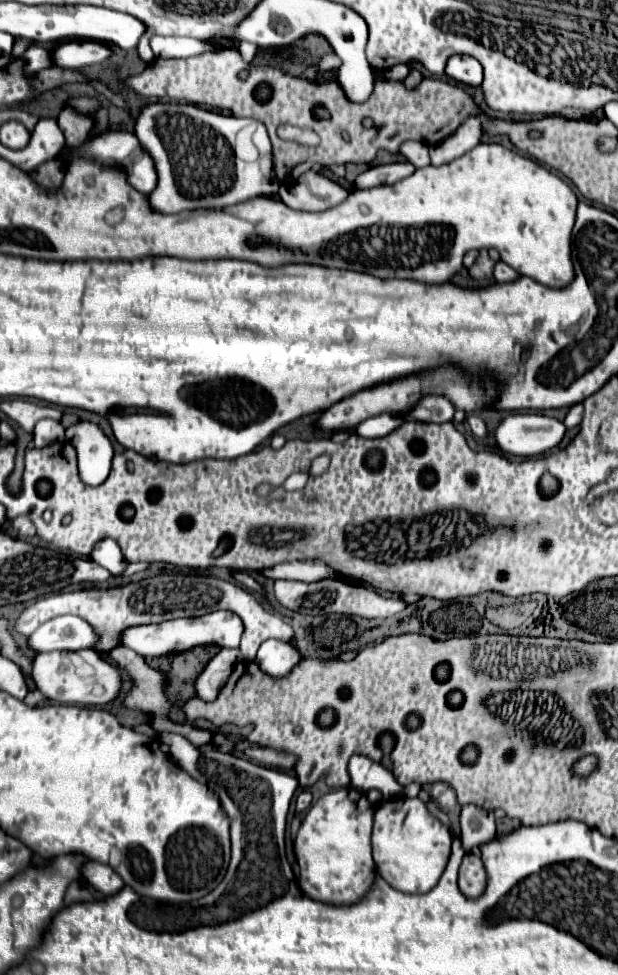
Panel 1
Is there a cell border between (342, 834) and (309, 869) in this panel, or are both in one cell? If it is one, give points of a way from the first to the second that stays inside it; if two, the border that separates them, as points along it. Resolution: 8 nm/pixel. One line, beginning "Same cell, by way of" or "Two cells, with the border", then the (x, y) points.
Same cell, by way of (323, 845)

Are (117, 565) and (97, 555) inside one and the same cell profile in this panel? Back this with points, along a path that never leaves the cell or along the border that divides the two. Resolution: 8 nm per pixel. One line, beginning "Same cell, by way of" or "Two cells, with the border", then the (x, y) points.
Same cell, by way of (107, 558)

